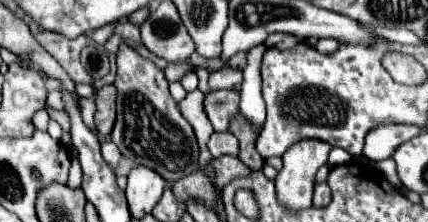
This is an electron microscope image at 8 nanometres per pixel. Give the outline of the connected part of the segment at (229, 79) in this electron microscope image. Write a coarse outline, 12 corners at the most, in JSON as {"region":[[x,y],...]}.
{"region":[[237,69],[213,71],[209,87],[241,91],[243,73]]}

